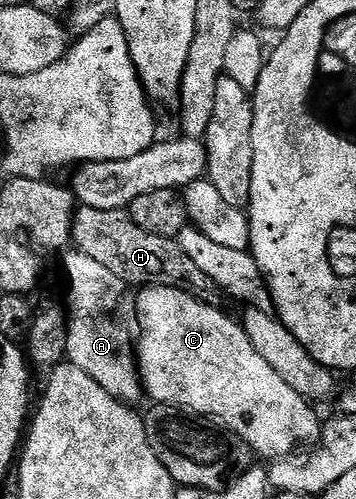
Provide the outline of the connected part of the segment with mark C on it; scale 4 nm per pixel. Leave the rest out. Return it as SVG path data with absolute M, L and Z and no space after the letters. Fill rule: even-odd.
M151 284L142 287L138 292L141 293L137 296L137 324L141 327L141 337L139 335L136 337L135 347L138 367L141 369L141 387L144 395L148 399L150 396L150 401L153 404L170 404L173 408L188 410L199 416L211 416L214 420L220 420L226 428L239 434L239 438L243 438L243 442L247 442L258 457L266 456L266 461L269 462L296 453L298 451L297 444L310 443L309 445L312 445L320 437L323 424L320 419L317 421L317 416L313 413L314 405L305 397L295 394L295 390L291 390L291 386L287 386L287 382L283 382L283 378L279 378L279 374L275 374L273 367L267 363L267 358L263 358L263 354L259 354L259 350L255 350L255 346L249 335L245 333L244 327L238 321L236 324L227 313L220 312L222 309L218 305L204 304L196 296L184 292L182 288L172 288L166 284Z

